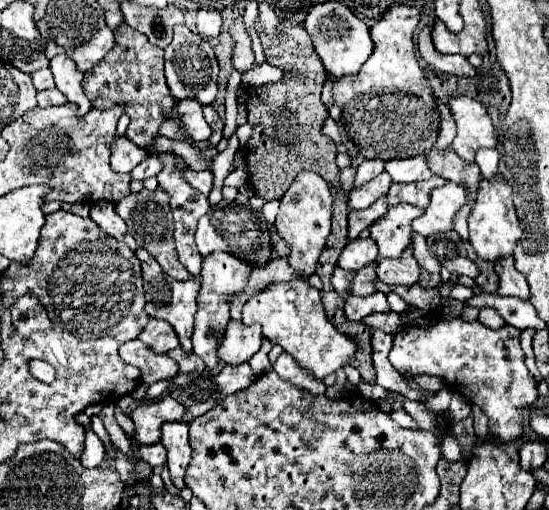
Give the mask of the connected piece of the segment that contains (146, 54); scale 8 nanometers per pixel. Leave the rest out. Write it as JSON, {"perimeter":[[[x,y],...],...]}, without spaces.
{"perimeter":[[[128,24],[118,26],[114,30],[114,36],[116,36],[114,48],[110,50],[110,54],[102,58],[102,62],[98,62],[92,70],[84,74],[82,88],[92,104],[94,100],[100,100],[100,104],[110,102],[124,106],[124,112],[132,120],[126,136],[136,146],[144,148],[150,146],[152,138],[158,134],[164,116],[168,112],[174,112],[176,104],[164,78],[164,60],[162,60],[164,50],[152,46],[144,34],[130,28]]]}

